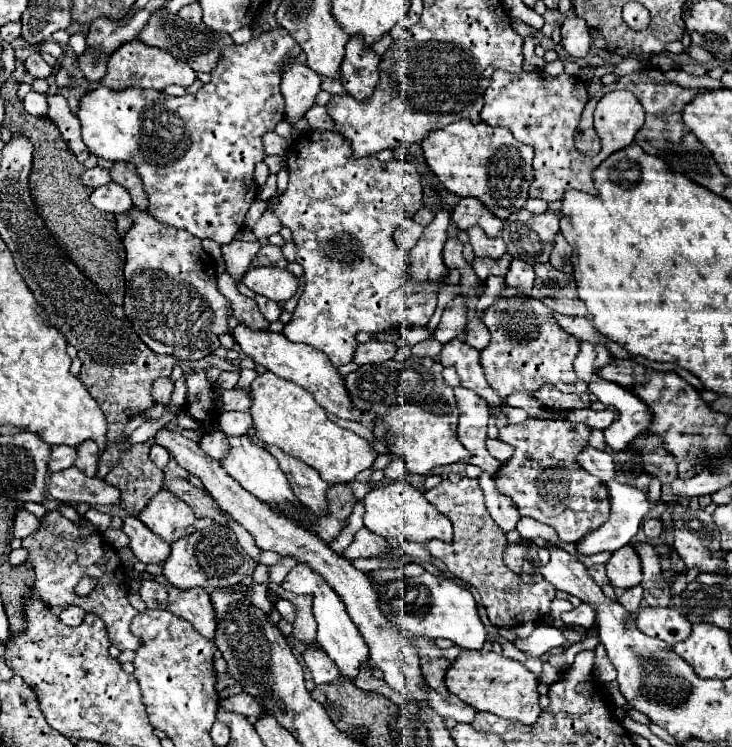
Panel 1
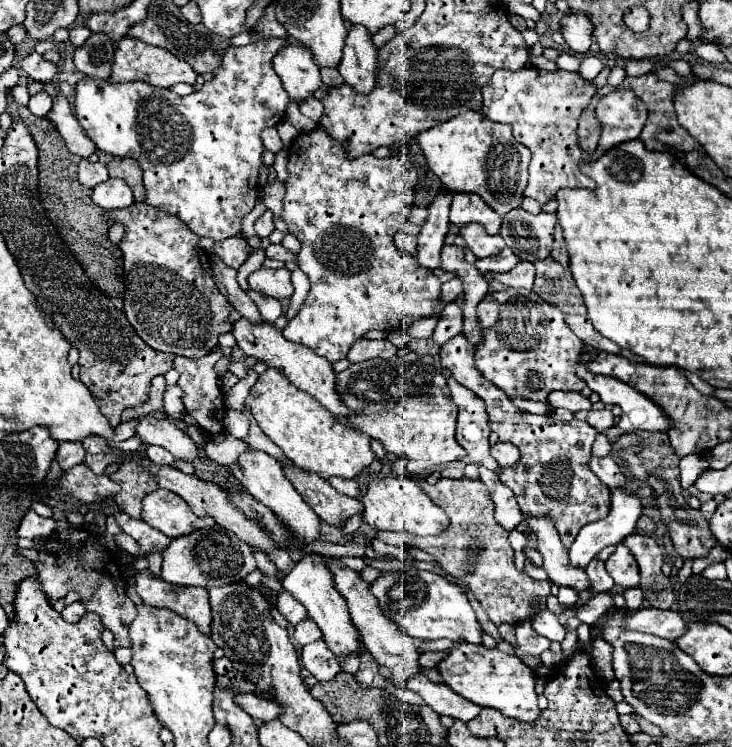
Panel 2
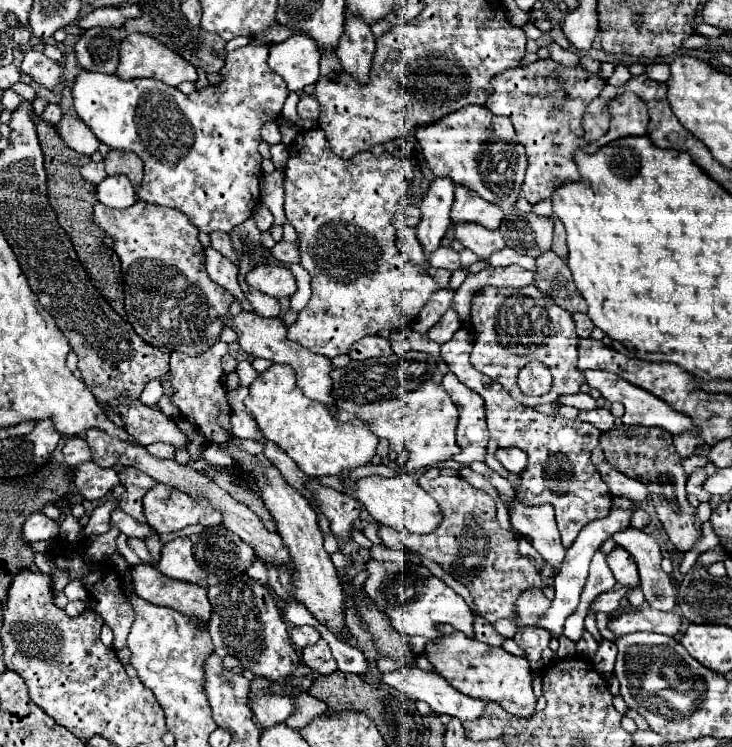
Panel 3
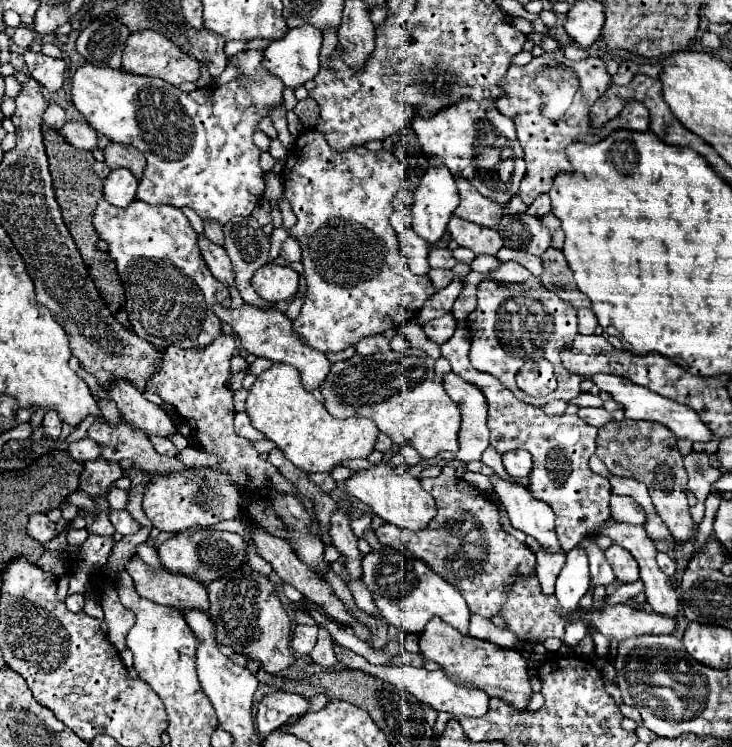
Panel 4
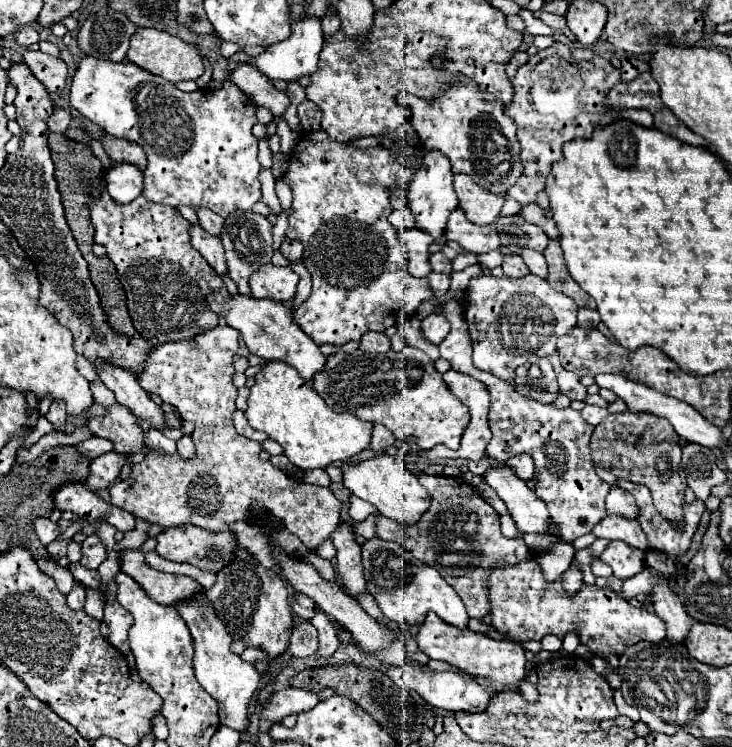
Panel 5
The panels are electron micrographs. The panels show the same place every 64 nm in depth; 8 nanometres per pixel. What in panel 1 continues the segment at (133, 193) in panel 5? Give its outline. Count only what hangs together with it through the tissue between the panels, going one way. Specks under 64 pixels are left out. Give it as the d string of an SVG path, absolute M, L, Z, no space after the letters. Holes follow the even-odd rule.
M116 182L94 188L90 202L100 212L110 212L110 214L124 214L132 208L132 198L130 198L128 190L122 188L120 184L116 184Z

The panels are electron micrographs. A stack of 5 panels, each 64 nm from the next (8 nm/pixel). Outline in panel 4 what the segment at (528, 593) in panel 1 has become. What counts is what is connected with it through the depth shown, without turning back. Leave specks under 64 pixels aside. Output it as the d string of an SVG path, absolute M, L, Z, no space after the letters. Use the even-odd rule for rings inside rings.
M438 476L436 480L434 500L438 514L428 528L412 532L396 528L394 524L382 524L376 530L376 536L382 544L394 550L412 552L418 560L432 566L436 574L452 582L468 602L472 614L492 618L500 614L500 608L508 598L506 588L514 584L518 576L534 576L536 556L522 542L502 530L498 508L490 498L486 498L486 494L462 478Z

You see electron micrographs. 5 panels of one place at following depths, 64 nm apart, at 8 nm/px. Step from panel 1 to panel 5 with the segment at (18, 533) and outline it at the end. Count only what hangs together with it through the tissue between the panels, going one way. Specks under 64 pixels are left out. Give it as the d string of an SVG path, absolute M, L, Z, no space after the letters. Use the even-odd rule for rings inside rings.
M40 518L40 520L34 520L34 532L36 536L40 538L40 542L44 546L48 546L52 540L56 540L56 536L60 534L58 530L58 524L54 524L50 518Z

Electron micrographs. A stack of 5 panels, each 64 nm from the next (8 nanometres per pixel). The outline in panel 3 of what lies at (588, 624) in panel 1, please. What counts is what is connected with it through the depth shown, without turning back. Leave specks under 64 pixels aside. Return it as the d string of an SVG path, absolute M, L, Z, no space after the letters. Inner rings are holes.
M618 588L618 590L610 590L610 592L604 592L600 594L592 604L590 604L590 610L594 614L598 612L604 612L604 614L612 614L618 606L620 606L620 598L624 598L628 592L628 588Z

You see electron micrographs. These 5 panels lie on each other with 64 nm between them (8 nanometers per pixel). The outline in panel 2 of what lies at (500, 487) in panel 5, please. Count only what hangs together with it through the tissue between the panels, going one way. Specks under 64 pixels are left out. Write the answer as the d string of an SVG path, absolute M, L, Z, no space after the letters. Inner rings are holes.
M524 516L524 522L532 528L532 538L536 550L544 558L544 570L548 580L556 586L576 588L576 592L590 590L590 580L582 568L572 568L568 564L568 548L560 542L560 536L550 518L530 518Z

